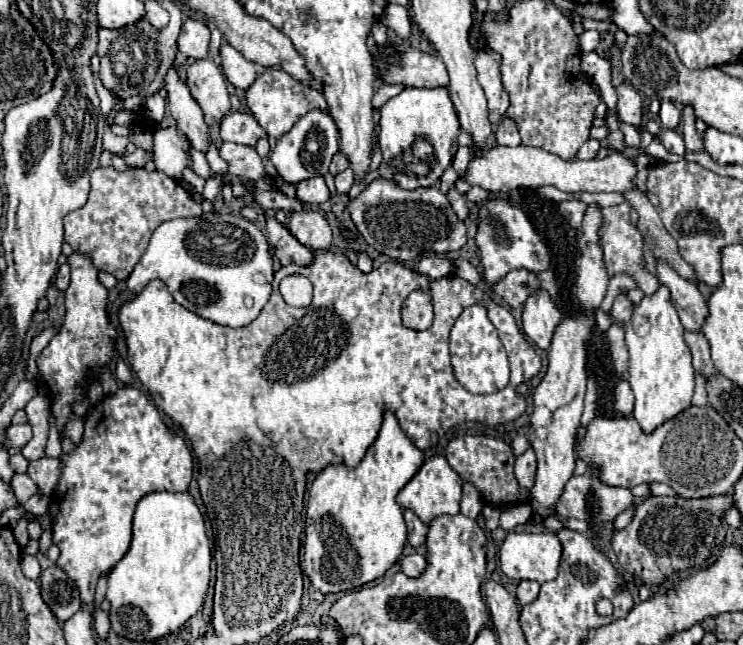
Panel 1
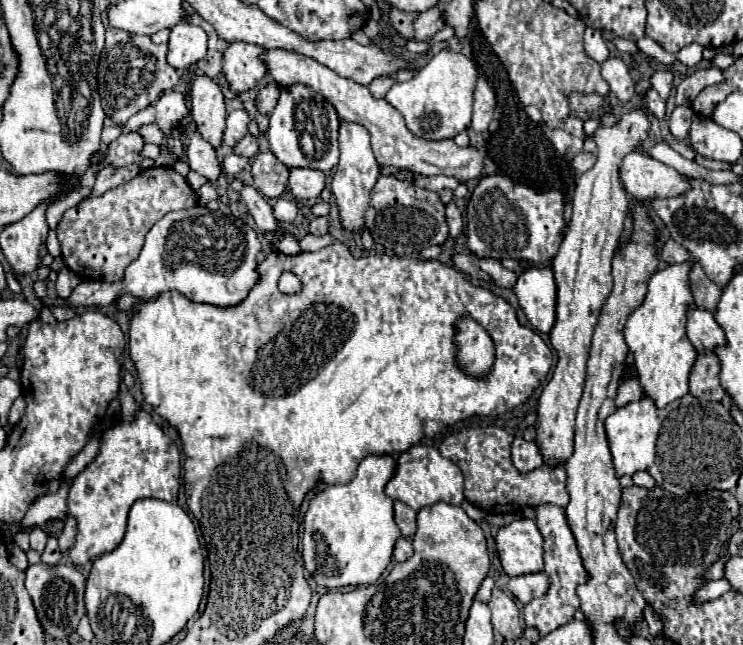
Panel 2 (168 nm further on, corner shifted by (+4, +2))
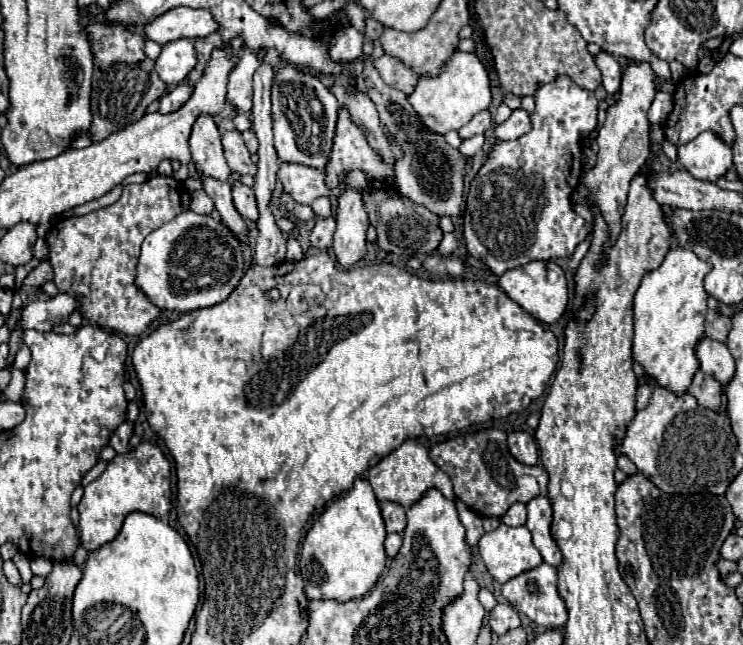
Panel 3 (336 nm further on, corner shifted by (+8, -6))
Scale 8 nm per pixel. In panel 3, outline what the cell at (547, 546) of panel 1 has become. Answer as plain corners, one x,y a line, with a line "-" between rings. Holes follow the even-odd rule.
502,523
498,529
484,533
478,553
498,583
506,583
542,563
540,551
534,547
532,535
524,525
508,527

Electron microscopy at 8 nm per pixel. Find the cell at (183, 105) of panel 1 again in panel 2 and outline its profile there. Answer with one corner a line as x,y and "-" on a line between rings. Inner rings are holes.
198,129
190,131
188,135
188,147
186,147
186,159
192,171
204,175
210,183
214,183
222,169
216,157
216,147
208,141
204,141
204,137
200,137

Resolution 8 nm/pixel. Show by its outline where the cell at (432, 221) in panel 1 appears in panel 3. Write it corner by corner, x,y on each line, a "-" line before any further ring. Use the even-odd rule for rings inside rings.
372,187
362,189
362,199
364,199
364,209
370,217
370,223
378,231
378,247
382,251
412,257
412,255
430,255
440,245
442,241
442,231
438,225
440,217
424,209
422,205
416,205
414,201
404,199
400,195
388,197
388,191
378,191

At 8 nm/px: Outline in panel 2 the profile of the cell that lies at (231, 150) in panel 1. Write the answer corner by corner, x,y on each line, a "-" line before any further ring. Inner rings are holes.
248,133
242,141
236,143
236,147
234,147
232,151
234,151
236,155
240,155
240,157
252,159
252,157
256,157
256,153
258,153
258,141

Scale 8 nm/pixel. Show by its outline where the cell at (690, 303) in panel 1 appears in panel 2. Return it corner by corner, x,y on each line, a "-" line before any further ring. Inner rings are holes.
698,305
688,307
688,317
686,317
686,335
690,343
696,349
714,349
716,345
726,343
724,331
720,325
714,321
712,313
706,309
700,309

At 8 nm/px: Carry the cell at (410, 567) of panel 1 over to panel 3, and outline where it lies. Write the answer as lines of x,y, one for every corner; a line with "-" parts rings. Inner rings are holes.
388,533
386,535
386,541
384,541
384,547
386,547
386,555
388,557
394,557
398,553
402,545
402,535
400,533

